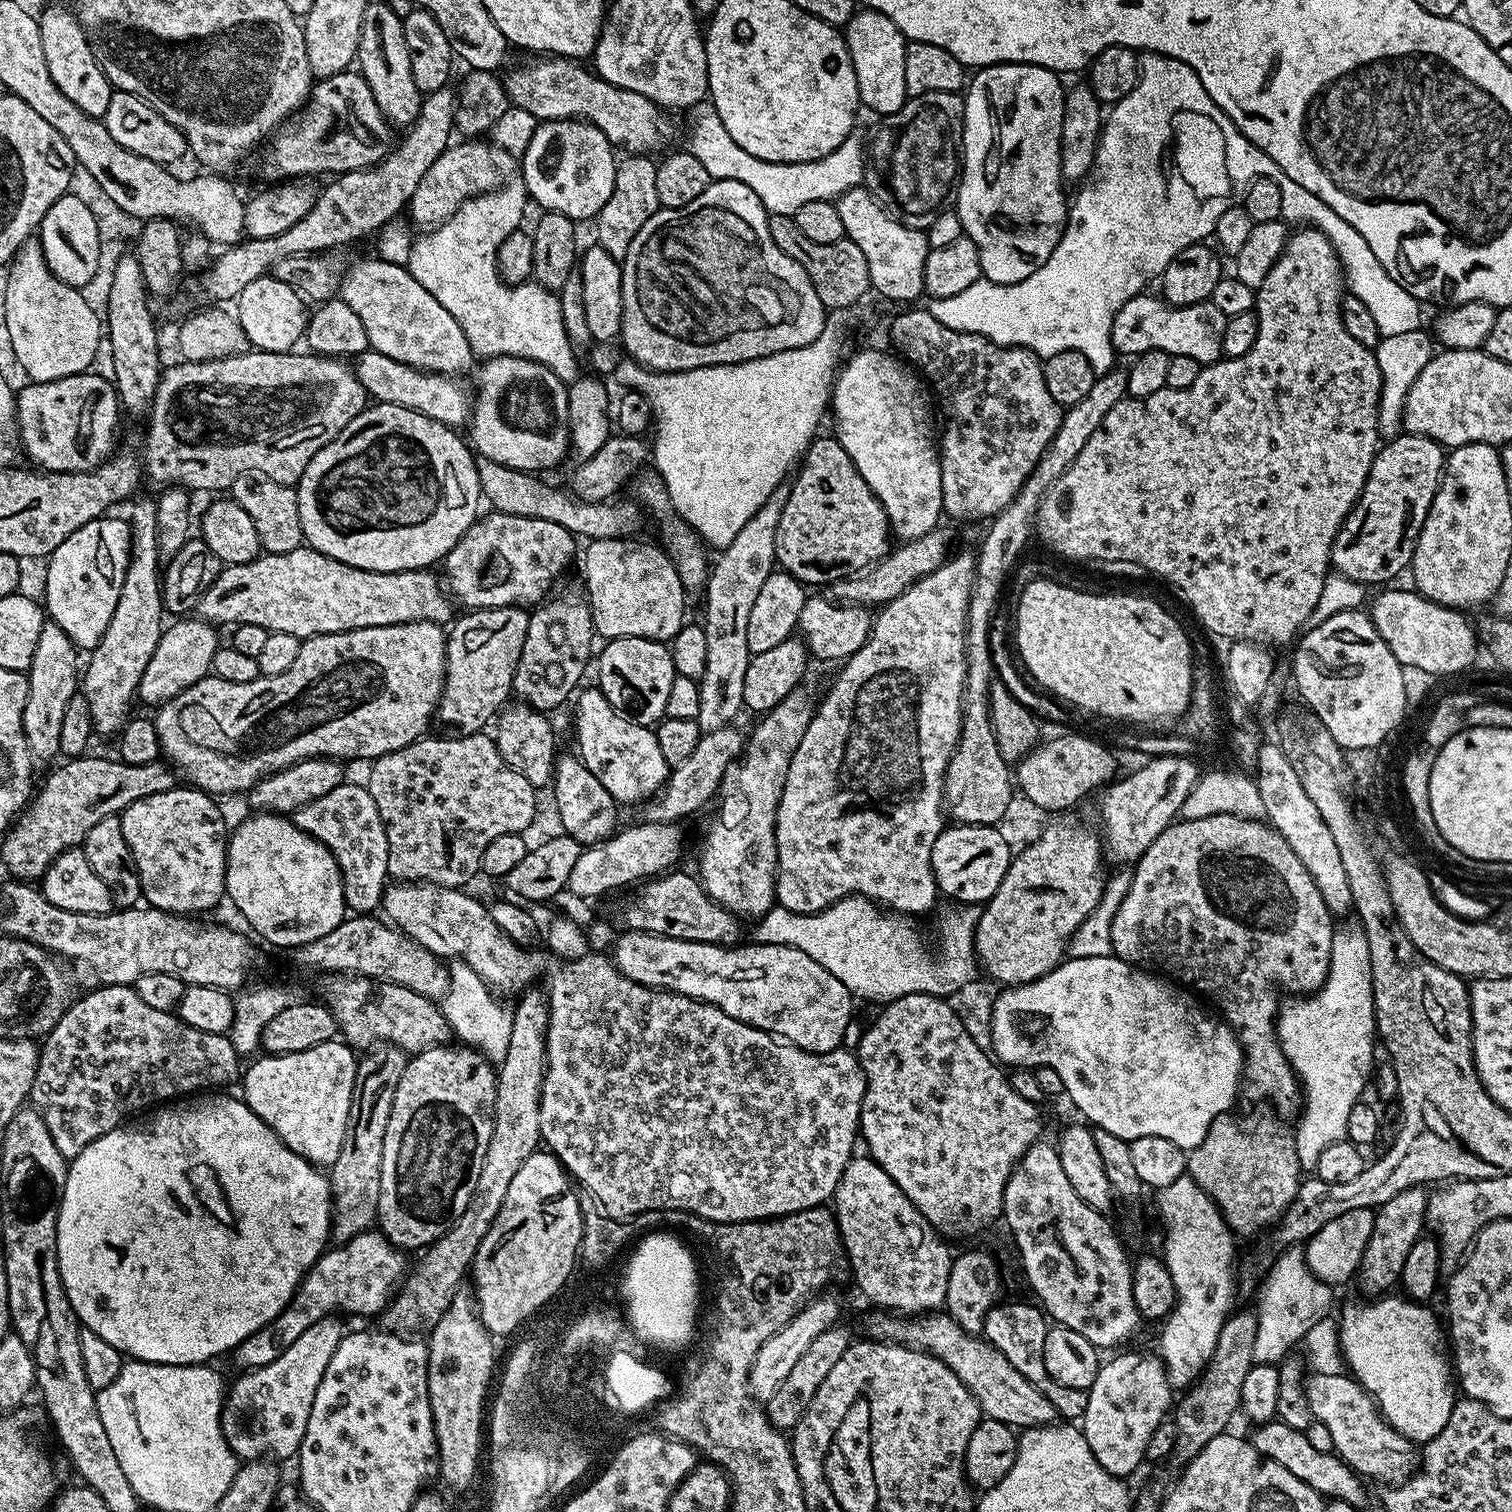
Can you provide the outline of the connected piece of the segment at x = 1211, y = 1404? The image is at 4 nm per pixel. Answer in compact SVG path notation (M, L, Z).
M1236 1310L1229 1315L1228 1320L1224 1323L1222 1330L1218 1334L1218 1342L1214 1346L1214 1354L1210 1358L1210 1362L1206 1365L1203 1372L1200 1373L1199 1380L1181 1395L1184 1396L1181 1400L1179 1397L1178 1403L1175 1405L1175 1459L1180 1459L1180 1462L1193 1460L1202 1450L1202 1446L1206 1446L1206 1442L1225 1435L1225 1433L1229 1431L1228 1423L1231 1422L1232 1415L1237 1415L1237 1413L1240 1412L1242 1381L1246 1379L1246 1374L1250 1374L1253 1364L1256 1363L1256 1359L1254 1358L1254 1341L1256 1341L1257 1335L1258 1318L1256 1317L1255 1311L1248 1310L1248 1312L1239 1312L1239 1310Z

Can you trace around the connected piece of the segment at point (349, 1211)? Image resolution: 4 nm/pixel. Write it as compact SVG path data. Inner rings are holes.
M393 1044L375 1045L359 1057L356 1065L356 1085L350 1106L350 1118L338 1162L330 1166L332 1186L332 1226L330 1236L337 1245L345 1244L363 1232L369 1231L378 1220L378 1194L382 1186L382 1142L386 1142L386 1122L390 1122L390 1110L394 1106L394 1090L406 1070L410 1056Z

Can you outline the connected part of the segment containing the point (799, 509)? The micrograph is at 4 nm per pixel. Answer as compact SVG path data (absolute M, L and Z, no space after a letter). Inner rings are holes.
M831 435L822 436L813 439L803 453L804 465L801 466L796 481L791 481L788 501L780 515L776 535L776 564L805 586L828 586L835 581L845 580L848 576L854 576L877 564L890 551L890 525L880 499L872 493L870 486L866 486L862 474L858 474L850 454L846 454L840 441Z

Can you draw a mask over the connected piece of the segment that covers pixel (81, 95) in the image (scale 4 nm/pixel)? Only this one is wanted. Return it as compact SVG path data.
M48 8L44 13L39 13L38 19L42 34L42 54L46 54L46 66L54 86L58 86L58 90L66 94L74 106L78 106L78 110L87 116L102 118L106 114L106 106L110 106L114 89L94 58L86 34L76 21L75 11Z

